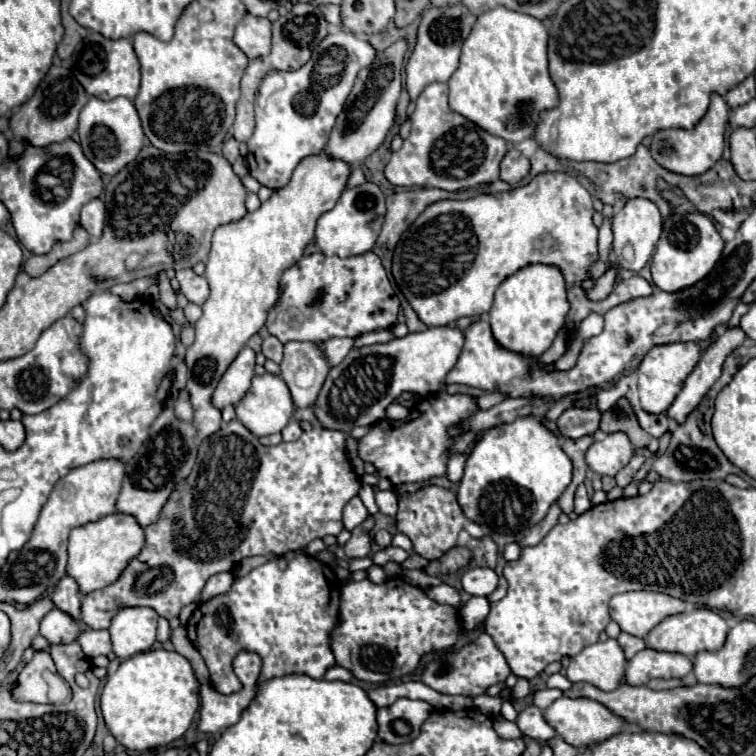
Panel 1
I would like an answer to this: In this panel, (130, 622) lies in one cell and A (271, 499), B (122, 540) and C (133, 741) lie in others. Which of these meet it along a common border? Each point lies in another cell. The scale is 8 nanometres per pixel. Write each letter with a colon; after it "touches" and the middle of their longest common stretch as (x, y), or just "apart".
A: touches (133, 606)
B: apart
C: touches (136, 653)

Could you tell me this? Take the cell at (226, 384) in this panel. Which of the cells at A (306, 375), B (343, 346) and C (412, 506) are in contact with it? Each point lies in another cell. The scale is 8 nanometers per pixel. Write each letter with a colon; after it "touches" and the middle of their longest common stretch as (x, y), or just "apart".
A: apart
B: apart
C: apart

